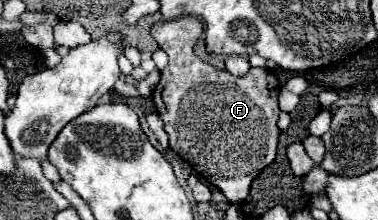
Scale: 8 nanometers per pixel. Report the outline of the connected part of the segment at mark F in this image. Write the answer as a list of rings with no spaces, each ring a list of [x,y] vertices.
[[[180,16],[176,20],[156,22],[150,30],[158,46],[168,54],[168,66],[160,70],[160,82],[152,92],[152,100],[158,108],[158,114],[164,120],[164,130],[170,136],[170,148],[182,156],[202,178],[216,186],[230,204],[242,204],[248,196],[252,180],[276,158],[280,130],[276,126],[280,108],[278,108],[278,80],[268,68],[250,68],[242,78],[232,76],[226,70],[218,70],[202,62],[194,54],[194,44],[202,34],[202,22],[192,16]]]

